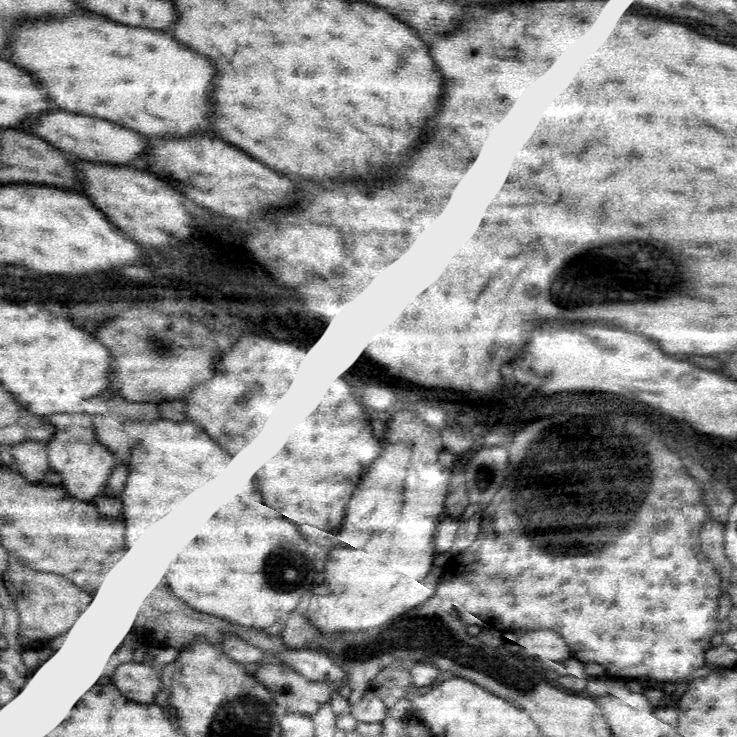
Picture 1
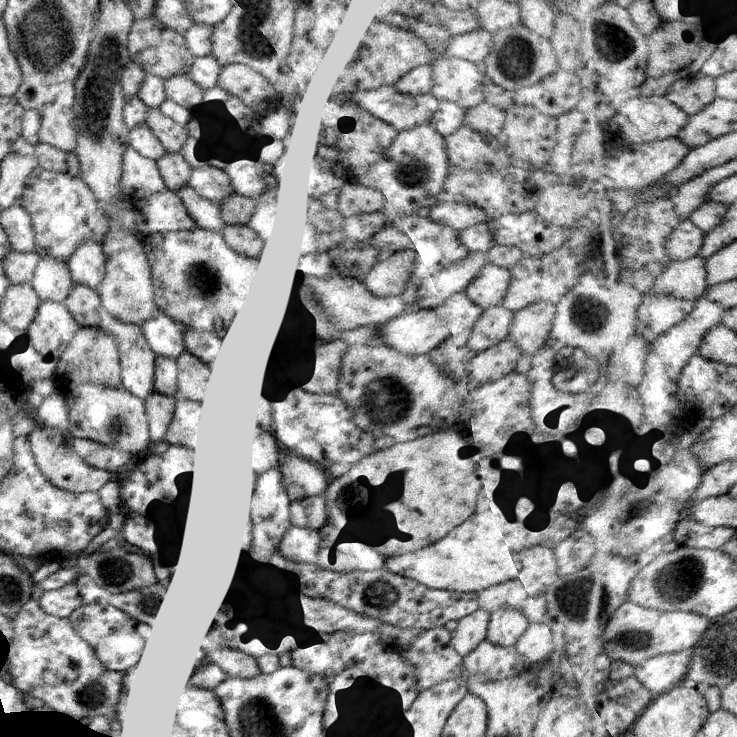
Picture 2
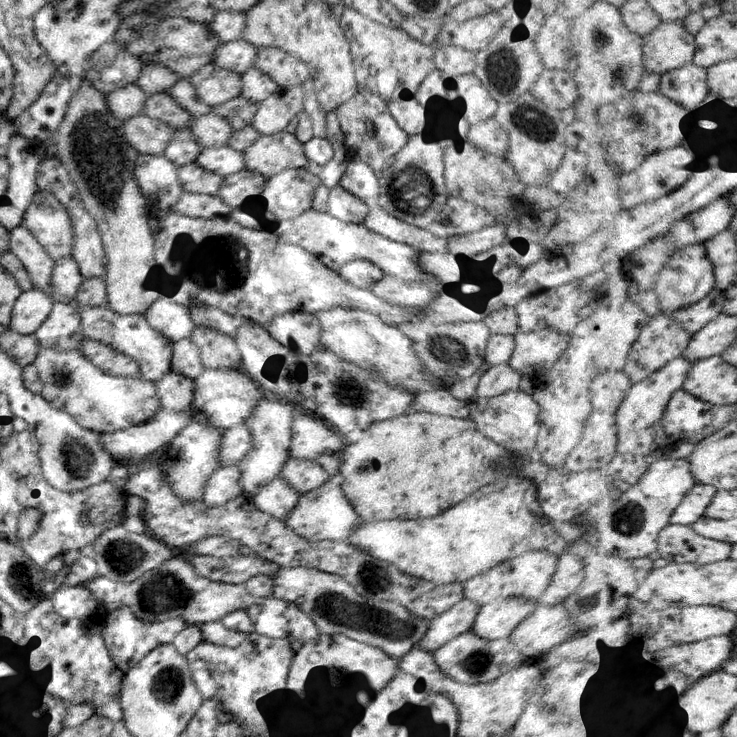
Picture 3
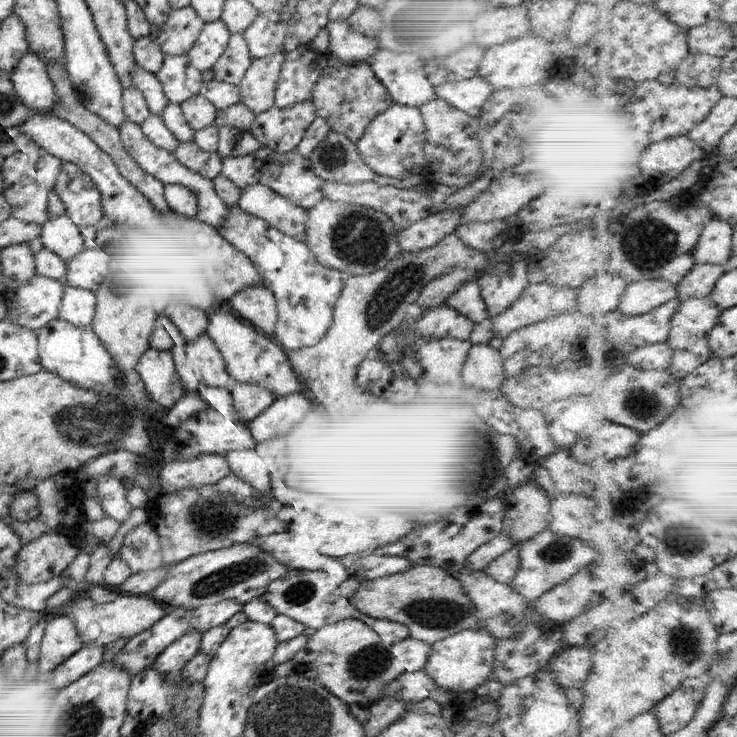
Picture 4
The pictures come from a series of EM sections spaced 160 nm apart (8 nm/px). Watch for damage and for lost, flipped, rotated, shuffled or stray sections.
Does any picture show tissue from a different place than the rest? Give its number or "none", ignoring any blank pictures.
1

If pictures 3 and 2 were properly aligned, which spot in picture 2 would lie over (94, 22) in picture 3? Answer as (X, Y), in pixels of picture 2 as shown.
(105, 19)

